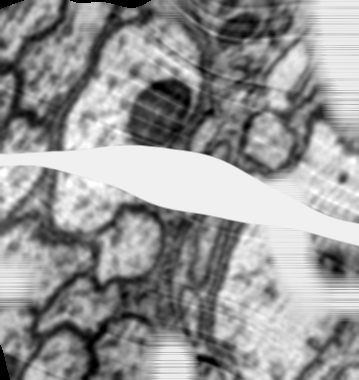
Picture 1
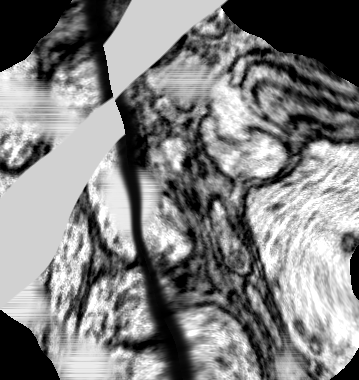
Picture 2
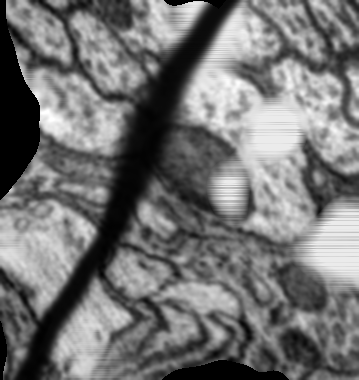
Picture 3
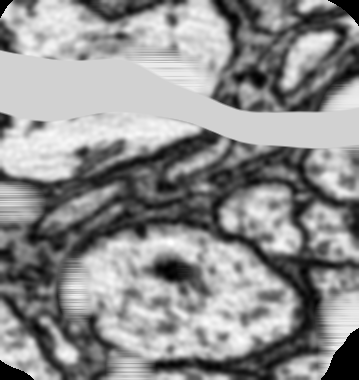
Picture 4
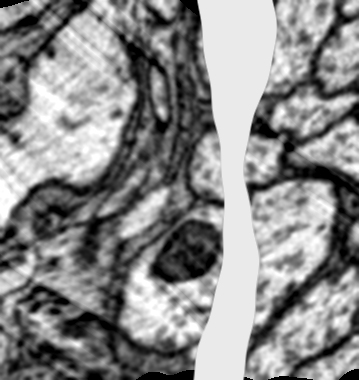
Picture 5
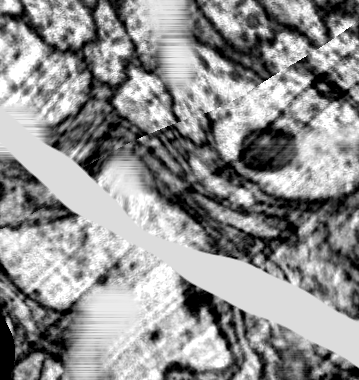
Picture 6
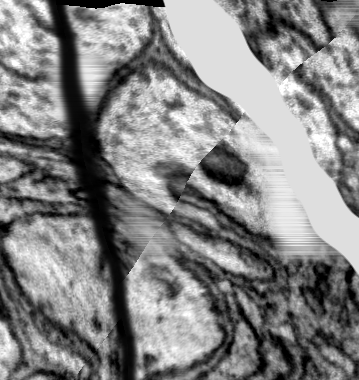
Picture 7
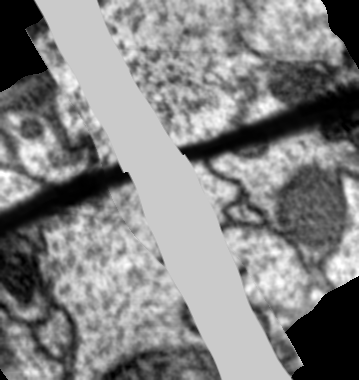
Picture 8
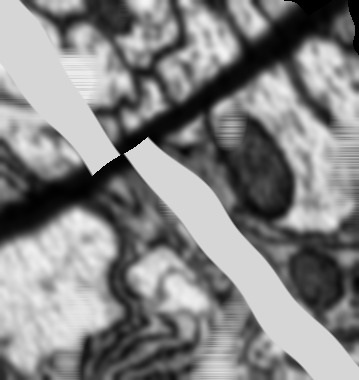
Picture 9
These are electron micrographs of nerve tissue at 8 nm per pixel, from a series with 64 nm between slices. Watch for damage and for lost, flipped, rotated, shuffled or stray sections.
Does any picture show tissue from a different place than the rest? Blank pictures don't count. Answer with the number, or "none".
8

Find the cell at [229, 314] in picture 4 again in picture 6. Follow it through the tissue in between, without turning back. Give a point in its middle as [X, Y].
[284, 126]

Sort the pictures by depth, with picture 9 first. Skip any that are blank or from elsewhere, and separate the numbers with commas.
9, 2, 3, 1, 5, 6, 7, 4

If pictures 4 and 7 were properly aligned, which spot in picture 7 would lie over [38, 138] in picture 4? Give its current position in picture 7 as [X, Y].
[159, 348]

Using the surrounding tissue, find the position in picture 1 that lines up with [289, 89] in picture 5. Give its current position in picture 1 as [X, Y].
[106, 331]

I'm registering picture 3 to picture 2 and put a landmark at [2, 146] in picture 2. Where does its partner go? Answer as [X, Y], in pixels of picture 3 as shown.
[304, 80]

